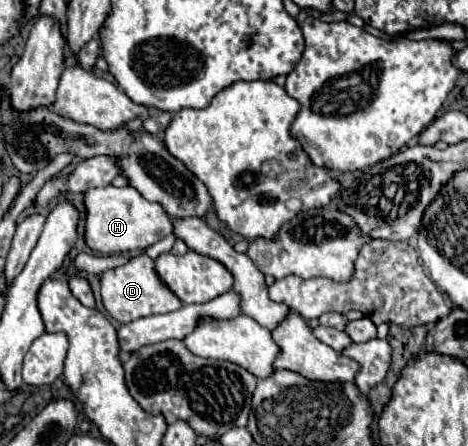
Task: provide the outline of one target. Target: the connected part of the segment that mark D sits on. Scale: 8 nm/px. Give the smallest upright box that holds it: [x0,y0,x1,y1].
[101,254,181,324]

